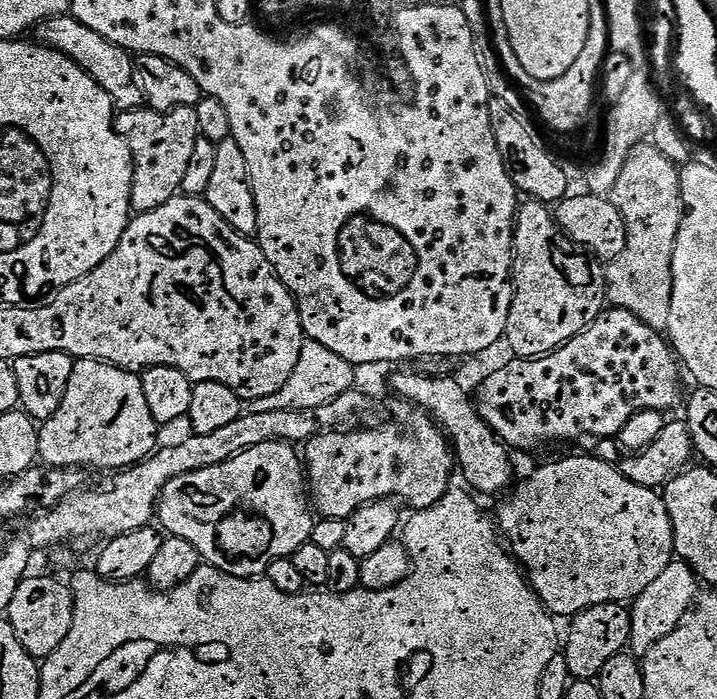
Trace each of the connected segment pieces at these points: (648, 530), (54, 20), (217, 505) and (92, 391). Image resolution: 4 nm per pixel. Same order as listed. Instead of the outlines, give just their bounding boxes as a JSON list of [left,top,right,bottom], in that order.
[[494,455,674,618],[34,14,145,110],[158,440,314,581],[38,360,158,470]]

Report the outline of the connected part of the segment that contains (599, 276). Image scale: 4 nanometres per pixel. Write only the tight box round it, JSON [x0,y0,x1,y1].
[506,199,606,358]

